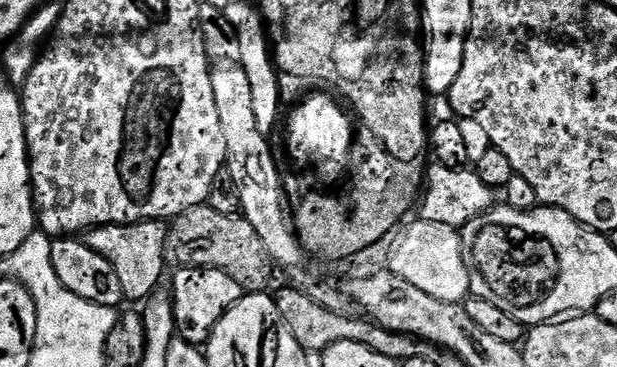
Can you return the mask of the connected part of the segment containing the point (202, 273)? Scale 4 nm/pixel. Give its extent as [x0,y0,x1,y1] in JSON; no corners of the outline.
[169,267,245,348]

